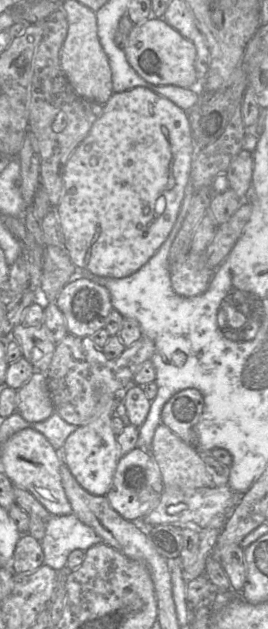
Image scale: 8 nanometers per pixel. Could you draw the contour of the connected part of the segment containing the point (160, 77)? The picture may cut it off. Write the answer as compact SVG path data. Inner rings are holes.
M151 16L142 23L135 24L128 35L124 52L129 64L137 74L153 85L194 88L199 82L195 70L195 45L163 18Z

